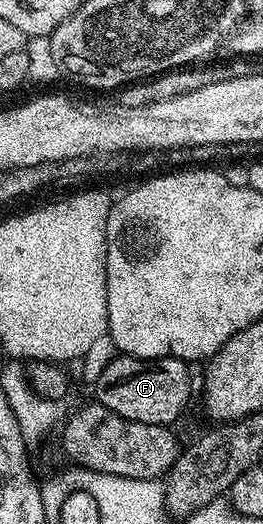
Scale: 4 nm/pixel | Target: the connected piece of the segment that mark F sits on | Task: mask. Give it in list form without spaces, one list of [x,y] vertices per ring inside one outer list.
[[[119,354],[98,375],[97,402],[104,404],[113,415],[124,417],[128,421],[140,421],[148,425],[174,425],[182,415],[186,402],[190,399],[190,371],[181,359],[137,359],[135,355]]]

